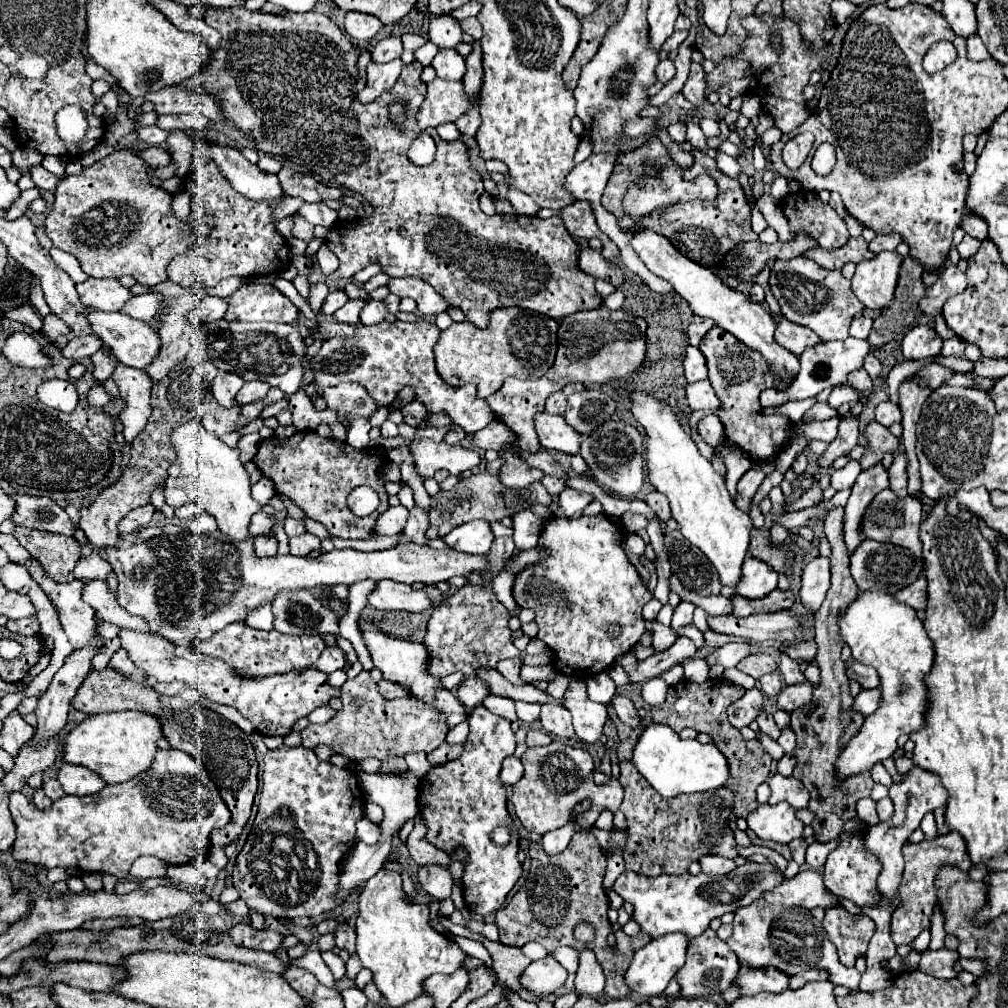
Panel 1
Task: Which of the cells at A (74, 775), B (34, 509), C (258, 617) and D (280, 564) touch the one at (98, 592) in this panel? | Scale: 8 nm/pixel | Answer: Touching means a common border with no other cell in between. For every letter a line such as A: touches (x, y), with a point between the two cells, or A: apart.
A: apart
B: apart
C: apart
D: touches (132, 614)

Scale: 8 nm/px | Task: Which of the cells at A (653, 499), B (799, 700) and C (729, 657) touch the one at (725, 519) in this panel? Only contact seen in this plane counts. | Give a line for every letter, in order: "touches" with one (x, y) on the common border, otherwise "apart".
A: touches (667, 501)
B: apart
C: apart

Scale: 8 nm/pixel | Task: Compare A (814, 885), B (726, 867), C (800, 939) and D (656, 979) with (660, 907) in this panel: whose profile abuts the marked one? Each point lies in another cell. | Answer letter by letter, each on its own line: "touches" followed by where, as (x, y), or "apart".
A: touches (772, 887)
B: touches (719, 875)
C: touches (747, 904)
D: touches (671, 932)

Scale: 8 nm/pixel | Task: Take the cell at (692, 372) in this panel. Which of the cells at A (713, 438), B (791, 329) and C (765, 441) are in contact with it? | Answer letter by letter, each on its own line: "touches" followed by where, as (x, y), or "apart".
A: apart
B: apart
C: touches (705, 361)

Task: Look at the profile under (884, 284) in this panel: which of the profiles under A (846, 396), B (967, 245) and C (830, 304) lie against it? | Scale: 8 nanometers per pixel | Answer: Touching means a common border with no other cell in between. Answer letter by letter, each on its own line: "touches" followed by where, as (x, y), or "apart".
A: apart
B: apart
C: touches (856, 295)

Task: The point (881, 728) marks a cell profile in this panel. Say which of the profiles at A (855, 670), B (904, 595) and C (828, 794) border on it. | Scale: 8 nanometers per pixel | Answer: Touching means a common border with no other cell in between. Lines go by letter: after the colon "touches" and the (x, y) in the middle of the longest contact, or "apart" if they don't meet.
A: touches (874, 670)
B: touches (904, 602)
C: touches (840, 617)

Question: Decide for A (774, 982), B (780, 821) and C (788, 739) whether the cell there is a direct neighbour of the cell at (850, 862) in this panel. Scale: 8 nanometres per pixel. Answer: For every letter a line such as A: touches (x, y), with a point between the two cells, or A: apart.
A: apart
B: apart
C: apart

